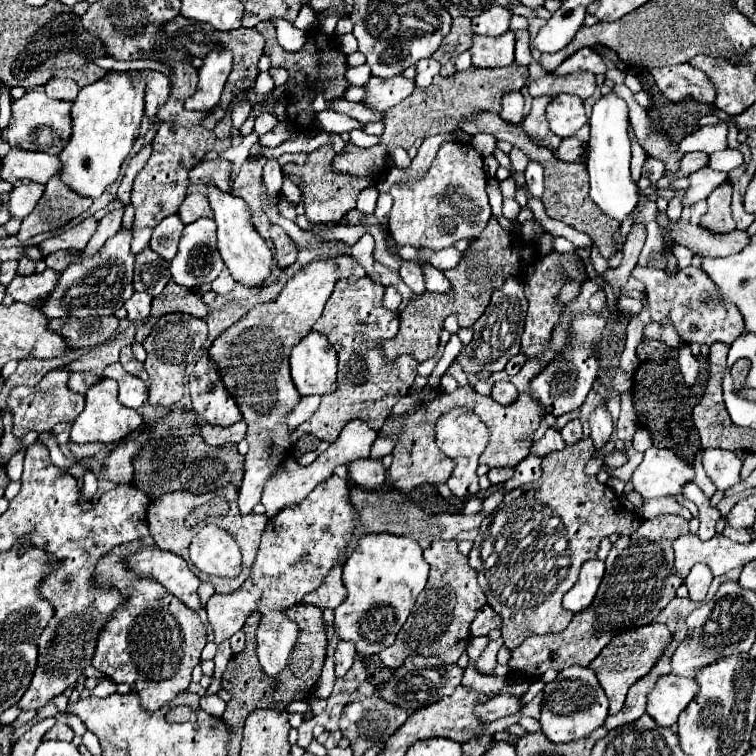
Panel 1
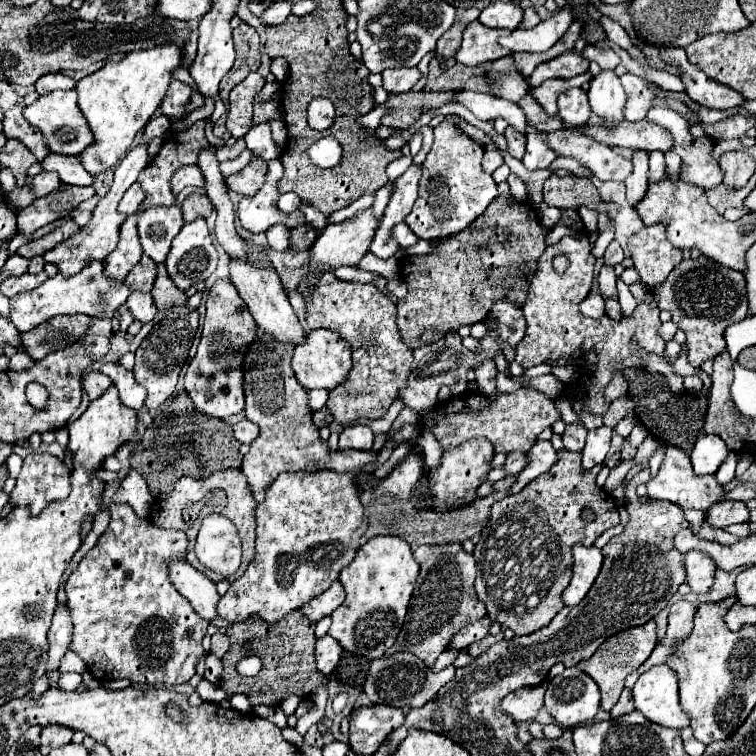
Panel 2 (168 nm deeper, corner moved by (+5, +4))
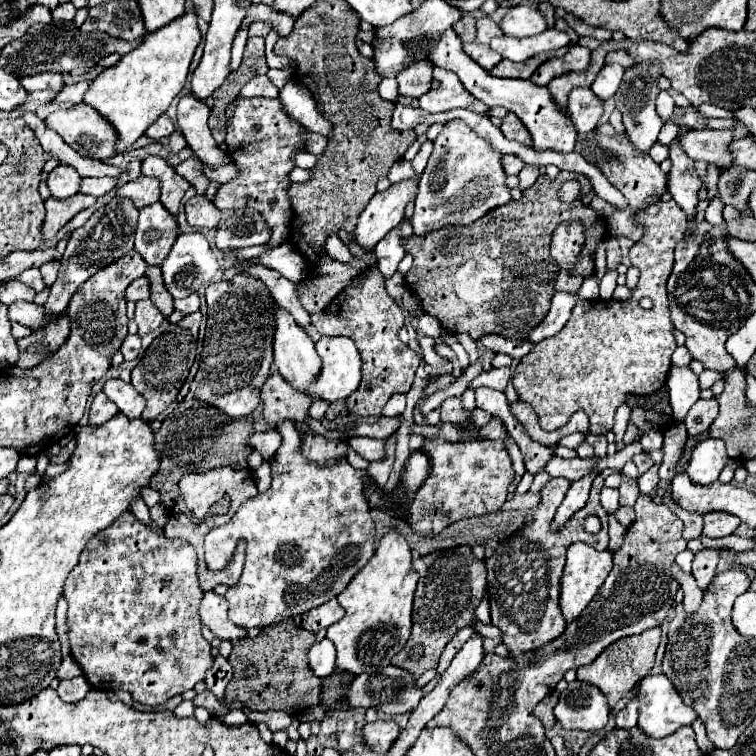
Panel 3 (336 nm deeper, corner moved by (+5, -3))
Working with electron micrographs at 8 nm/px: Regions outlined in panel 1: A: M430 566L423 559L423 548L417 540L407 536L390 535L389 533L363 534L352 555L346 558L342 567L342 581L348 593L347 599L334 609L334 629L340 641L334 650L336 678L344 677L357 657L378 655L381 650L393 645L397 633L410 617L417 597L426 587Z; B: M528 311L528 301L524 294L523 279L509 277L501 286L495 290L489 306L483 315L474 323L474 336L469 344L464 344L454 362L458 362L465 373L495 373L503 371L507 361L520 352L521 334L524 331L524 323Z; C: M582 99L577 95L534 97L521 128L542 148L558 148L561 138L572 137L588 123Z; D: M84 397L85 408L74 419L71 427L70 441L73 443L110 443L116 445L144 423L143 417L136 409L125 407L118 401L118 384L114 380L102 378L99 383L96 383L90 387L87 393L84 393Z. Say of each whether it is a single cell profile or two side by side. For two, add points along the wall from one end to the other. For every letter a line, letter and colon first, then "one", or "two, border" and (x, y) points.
A: two, border (340, 640), (349, 640), (354, 645), (358, 656)
B: one
C: two, border (554, 98), (545, 109), (545, 118), (550, 130), (560, 138)
D: one

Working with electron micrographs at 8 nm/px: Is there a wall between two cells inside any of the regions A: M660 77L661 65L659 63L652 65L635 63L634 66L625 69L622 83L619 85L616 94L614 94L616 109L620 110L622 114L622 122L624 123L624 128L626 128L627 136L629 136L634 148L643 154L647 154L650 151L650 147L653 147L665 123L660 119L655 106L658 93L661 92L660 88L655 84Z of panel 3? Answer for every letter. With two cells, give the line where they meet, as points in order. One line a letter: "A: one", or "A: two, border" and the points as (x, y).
A: one

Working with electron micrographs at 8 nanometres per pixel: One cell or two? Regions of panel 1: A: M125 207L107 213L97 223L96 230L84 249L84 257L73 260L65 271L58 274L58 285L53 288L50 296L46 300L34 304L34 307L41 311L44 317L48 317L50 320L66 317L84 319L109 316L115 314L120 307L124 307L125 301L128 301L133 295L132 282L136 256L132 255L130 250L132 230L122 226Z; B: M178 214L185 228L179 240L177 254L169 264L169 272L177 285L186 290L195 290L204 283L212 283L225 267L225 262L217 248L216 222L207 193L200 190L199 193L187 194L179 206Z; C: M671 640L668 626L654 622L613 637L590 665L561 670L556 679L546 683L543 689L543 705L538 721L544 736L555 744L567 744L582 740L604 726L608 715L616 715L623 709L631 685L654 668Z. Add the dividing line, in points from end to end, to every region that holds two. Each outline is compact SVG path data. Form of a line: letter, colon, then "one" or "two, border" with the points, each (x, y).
A: two, border (121, 225), (117, 232), (92, 255), (84, 256)
B: two, border (213, 219), (202, 217), (185, 224)
C: two, border (588, 665), (608, 699), (608, 714)

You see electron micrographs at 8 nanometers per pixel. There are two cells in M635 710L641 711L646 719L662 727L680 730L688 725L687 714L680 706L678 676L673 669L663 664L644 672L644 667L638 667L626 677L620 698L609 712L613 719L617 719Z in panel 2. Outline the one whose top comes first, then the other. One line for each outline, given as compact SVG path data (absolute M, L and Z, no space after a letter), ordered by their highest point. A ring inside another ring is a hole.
M668 665L642 673L632 688L636 710L662 727L680 730L688 725L679 700L678 676Z
M638 667L636 671L630 673L630 675L626 677L625 685L622 693L620 694L620 698L618 699L616 705L612 707L611 711L609 711L613 719L617 719L617 717L626 715L636 710L632 688L642 673L645 673L644 667Z

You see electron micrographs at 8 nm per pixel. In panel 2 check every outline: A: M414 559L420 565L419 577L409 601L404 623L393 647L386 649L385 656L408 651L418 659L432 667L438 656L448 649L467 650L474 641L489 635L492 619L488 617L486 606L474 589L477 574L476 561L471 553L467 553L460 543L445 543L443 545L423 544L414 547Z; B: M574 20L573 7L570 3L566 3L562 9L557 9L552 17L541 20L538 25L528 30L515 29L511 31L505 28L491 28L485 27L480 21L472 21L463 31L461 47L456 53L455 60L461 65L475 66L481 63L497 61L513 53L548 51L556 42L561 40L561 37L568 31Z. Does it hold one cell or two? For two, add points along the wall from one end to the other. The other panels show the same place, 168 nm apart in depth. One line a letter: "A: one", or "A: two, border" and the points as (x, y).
A: two, border (486, 615), (463, 627), (449, 641), (449, 648)
B: two, border (511, 31), (507, 35), (502, 36), (498, 41), (505, 48), (513, 52)

